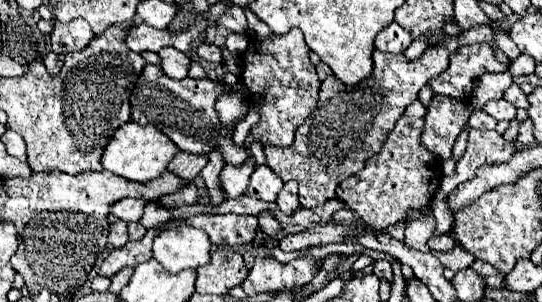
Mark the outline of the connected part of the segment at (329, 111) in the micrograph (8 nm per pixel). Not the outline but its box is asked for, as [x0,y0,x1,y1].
[264,24,510,208]

